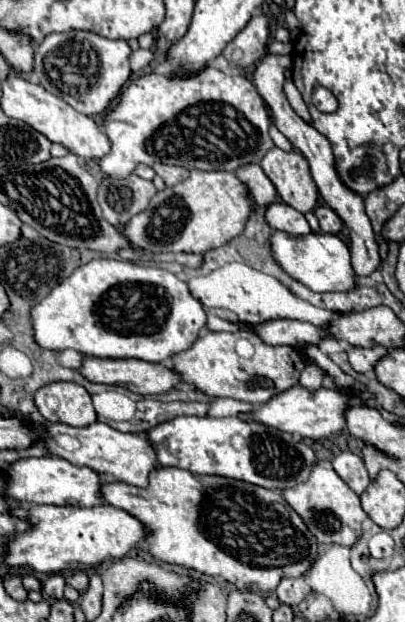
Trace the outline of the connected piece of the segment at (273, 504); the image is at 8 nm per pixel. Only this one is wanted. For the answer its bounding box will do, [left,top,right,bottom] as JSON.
[101,467,317,591]

